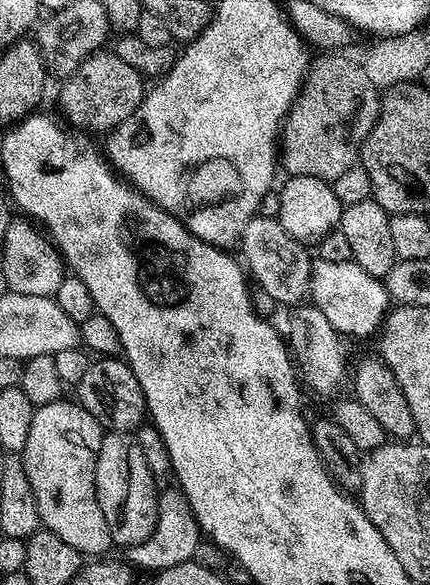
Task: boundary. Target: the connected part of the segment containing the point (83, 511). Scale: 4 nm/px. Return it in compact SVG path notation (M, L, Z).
M58 401L34 410L31 434L27 437L27 445L23 452L27 477L31 481L31 489L35 489L35 501L39 505L39 517L44 530L67 541L67 545L71 545L71 549L78 551L82 557L101 557L108 547L114 546L111 529L107 529L107 517L103 517L103 509L99 509L95 485L97 454L101 448L103 428L80 403L65 402Z

